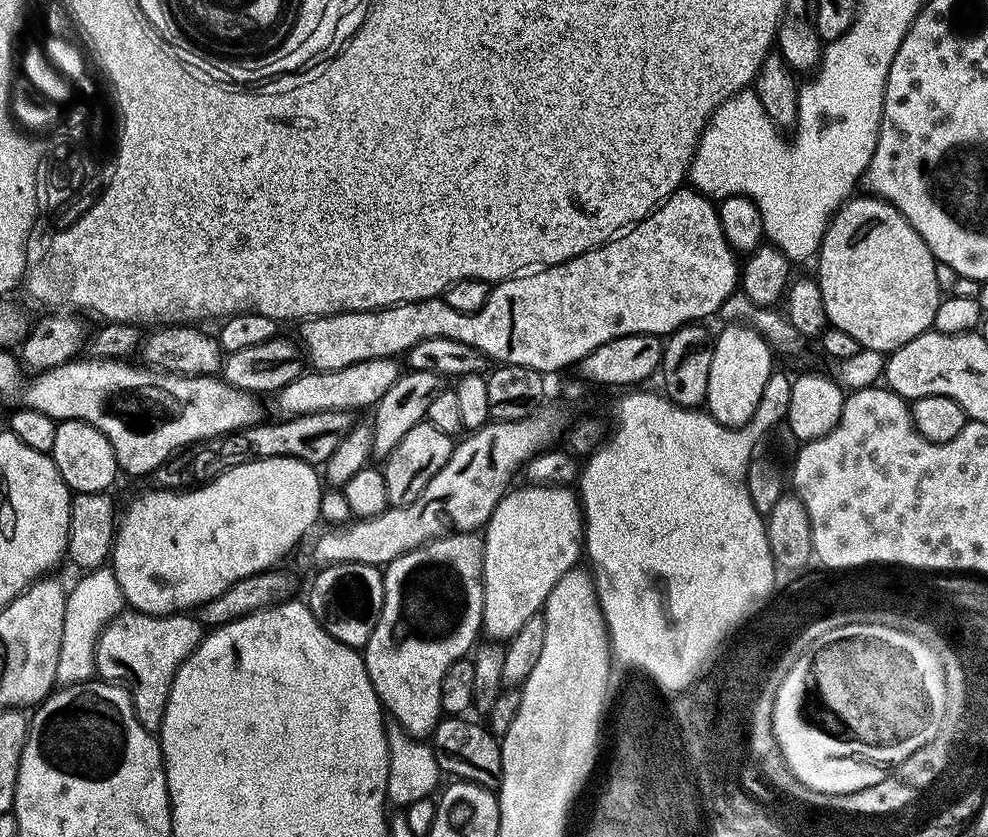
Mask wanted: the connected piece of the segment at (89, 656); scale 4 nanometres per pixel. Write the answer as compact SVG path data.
M111 567L94 568L83 573L84 576L73 588L67 589L66 595L66 622L62 622L62 650L58 650L57 681L61 685L77 684L83 680L93 679L96 670L96 643L107 624L125 611L126 605L122 586L118 586L118 578L112 572Z

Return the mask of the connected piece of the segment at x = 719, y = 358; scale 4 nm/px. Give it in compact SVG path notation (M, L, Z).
M732 324L724 328L715 337L710 362L710 386L706 411L709 416L724 424L727 428L743 428L756 415L758 402L767 379L774 371L774 355L767 341L754 327L744 324Z

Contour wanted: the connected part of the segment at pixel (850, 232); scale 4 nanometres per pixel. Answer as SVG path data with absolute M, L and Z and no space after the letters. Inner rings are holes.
M864 194L861 200L856 199L849 199L836 211L820 243L818 283L822 290L822 302L826 306L831 327L850 334L861 349L891 354L896 348L901 348L932 328L934 314L942 299L940 280L936 277L938 261L926 242L922 242L914 226L906 222L893 204L887 204L871 194Z

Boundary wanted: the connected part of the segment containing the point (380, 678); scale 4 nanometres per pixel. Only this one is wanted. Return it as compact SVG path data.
M453 532L446 536L439 536L437 540L427 540L424 544L419 544L414 550L394 558L383 569L383 573L384 601L382 602L382 614L374 626L374 634L370 634L370 642L362 649L364 665L370 674L370 682L374 686L376 697L386 712L393 715L409 735L424 738L442 719L440 695L442 694L442 680L446 677L446 672L450 666L454 665L454 662L465 659L473 651L474 645L477 643L476 635L479 637L482 632L484 622L484 541L479 535L470 532Z

